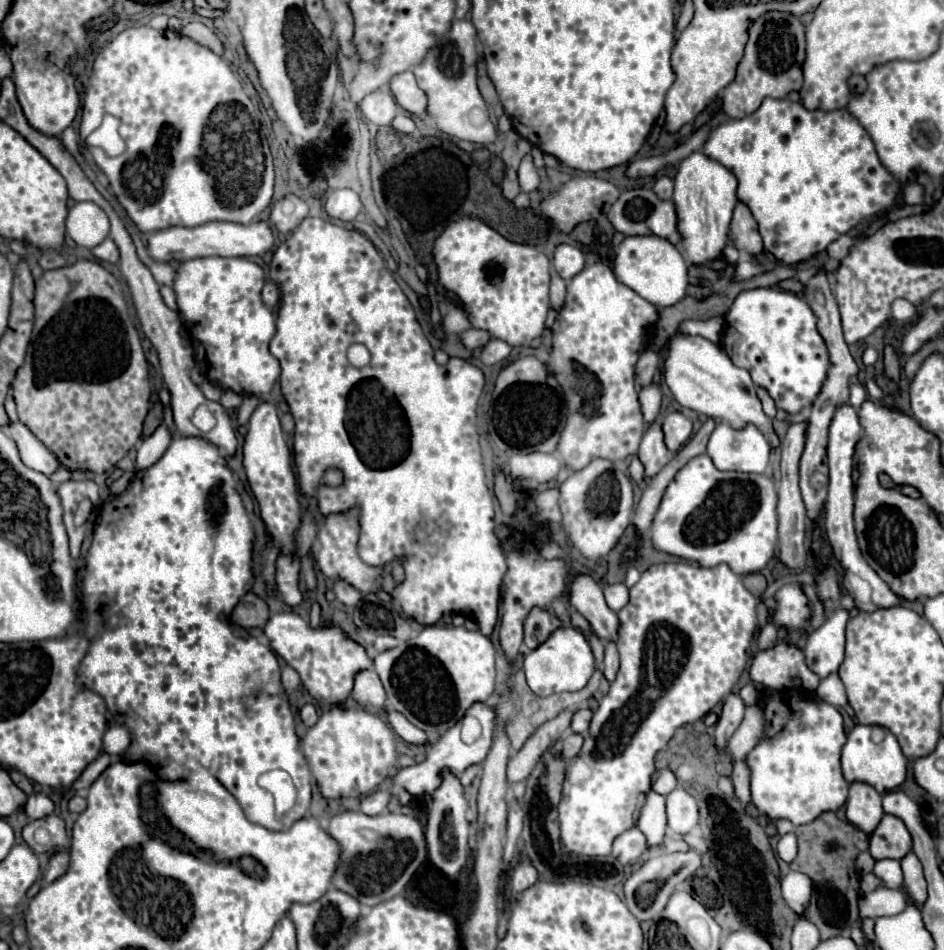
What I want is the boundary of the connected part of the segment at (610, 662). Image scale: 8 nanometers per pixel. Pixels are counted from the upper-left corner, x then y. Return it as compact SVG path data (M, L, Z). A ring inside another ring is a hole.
M606 642L606 652L604 652L604 676L612 682L612 678L616 678L616 670L618 670L618 650L614 642Z

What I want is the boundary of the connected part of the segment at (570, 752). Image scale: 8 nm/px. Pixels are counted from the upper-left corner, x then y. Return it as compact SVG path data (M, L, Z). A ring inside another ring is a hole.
M570 734L570 736L566 736L564 740L562 740L562 750L564 750L564 758L572 758L572 756L576 756L578 752L580 752L580 748L582 748L582 736L580 734Z

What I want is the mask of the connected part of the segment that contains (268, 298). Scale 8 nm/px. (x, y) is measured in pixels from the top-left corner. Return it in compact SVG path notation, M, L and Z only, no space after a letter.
M266 282L264 288L262 288L262 302L268 306L268 308L274 308L280 300L280 294L278 294L278 286L274 282Z

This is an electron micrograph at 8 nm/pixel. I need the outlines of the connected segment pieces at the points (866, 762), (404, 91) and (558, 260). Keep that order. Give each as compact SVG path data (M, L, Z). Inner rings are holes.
M856 724L854 730L848 734L848 742L842 748L842 772L848 784L866 782L878 794L886 794L904 782L906 768L908 768L908 762L900 750L900 744L896 736L886 728Z
M400 72L400 74L392 76L390 92L394 94L396 102L406 112L412 112L412 114L418 114L418 116L424 114L426 98L424 98L424 92L416 86L416 80L414 80L412 72Z
M560 244L556 248L556 252L554 252L554 268L564 280L574 278L584 268L582 250L578 250L578 248L570 246L570 244Z

